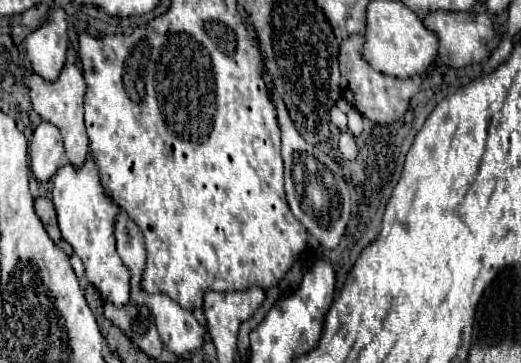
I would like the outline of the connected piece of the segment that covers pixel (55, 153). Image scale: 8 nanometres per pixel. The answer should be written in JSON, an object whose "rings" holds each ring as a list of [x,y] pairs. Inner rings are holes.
{"rings":[[[42,121],[34,129],[34,137],[28,145],[28,153],[30,153],[30,165],[34,177],[40,183],[48,183],[64,163],[62,161],[64,143],[58,127],[54,127],[48,121]]]}

